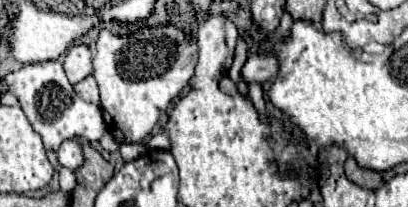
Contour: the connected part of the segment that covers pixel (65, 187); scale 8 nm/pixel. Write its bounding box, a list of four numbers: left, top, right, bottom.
[59,167,75,191]

